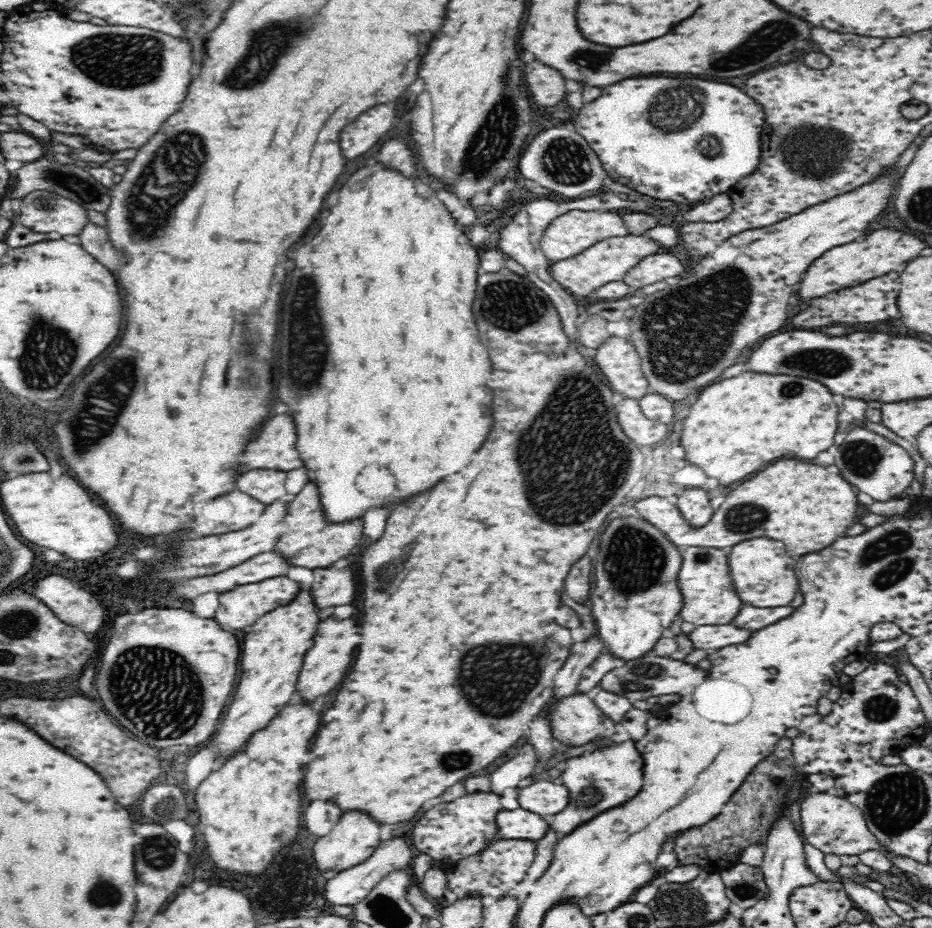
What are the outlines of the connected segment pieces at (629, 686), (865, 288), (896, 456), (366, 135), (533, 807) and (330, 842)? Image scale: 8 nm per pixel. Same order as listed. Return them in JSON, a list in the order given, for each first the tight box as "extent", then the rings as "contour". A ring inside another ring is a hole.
[{"extent":[597,655,706,702],"contour":[[[642,655],[638,659],[626,660],[620,668],[614,668],[600,680],[597,690],[612,692],[629,699],[631,702],[646,700],[650,696],[680,693],[683,698],[689,698],[690,691],[702,684],[706,679],[706,671],[695,670],[694,664],[668,657]]]},{"extent":[794,272,900,330],"contour":[[[888,272],[886,276],[879,276],[864,284],[822,296],[814,304],[810,304],[806,311],[798,314],[798,318],[794,318],[794,324],[802,324],[800,329],[820,330],[832,324],[874,323],[896,318],[896,316],[900,316],[900,310],[896,306],[896,296],[900,294],[898,278],[900,278],[900,274]]]},{"extent":[836,427,916,502],"contour":[[[856,427],[848,432],[842,446],[838,446],[836,466],[840,468],[840,476],[848,480],[852,486],[860,488],[860,492],[872,496],[878,502],[888,502],[902,496],[906,488],[914,482],[916,462],[910,452],[897,443],[872,433],[864,427]]]},{"extent":[340,104,394,158],"contour":[[[378,104],[368,112],[360,114],[354,122],[344,126],[340,132],[340,150],[344,158],[356,158],[368,152],[386,130],[392,128],[394,112],[386,104]]]},{"extent":[518,780,570,819],"contour":[[[534,780],[526,788],[518,790],[518,802],[524,810],[536,812],[546,819],[559,814],[568,806],[570,793],[562,784]]]},{"extent":[314,810,381,871],"contour":[[[352,810],[352,812],[344,812],[340,820],[325,835],[317,839],[314,844],[314,858],[318,866],[326,871],[336,865],[344,870],[372,856],[381,842],[380,824],[368,812]]]}]

